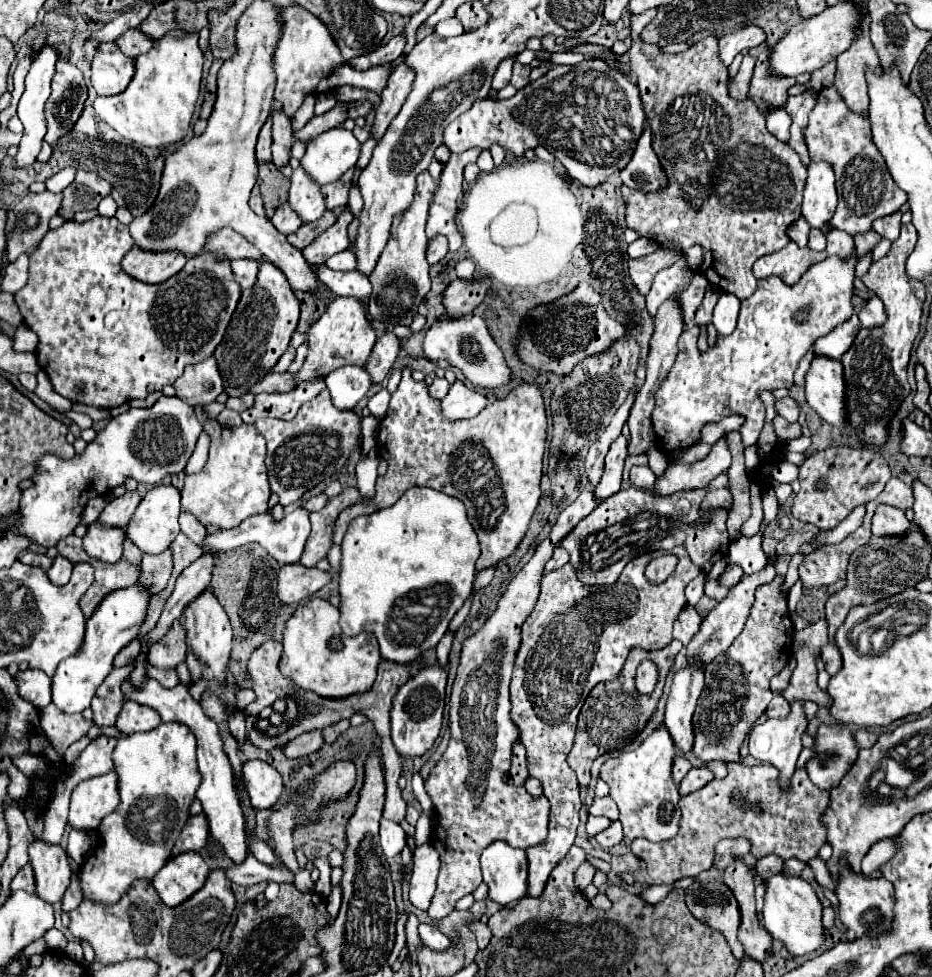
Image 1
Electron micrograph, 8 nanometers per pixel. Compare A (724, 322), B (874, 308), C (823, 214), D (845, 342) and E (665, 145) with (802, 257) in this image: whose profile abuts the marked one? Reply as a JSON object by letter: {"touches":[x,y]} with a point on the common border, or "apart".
{"A":"apart","B":"apart","C":"apart","D":"apart","E":{"touches":[765,255]}}

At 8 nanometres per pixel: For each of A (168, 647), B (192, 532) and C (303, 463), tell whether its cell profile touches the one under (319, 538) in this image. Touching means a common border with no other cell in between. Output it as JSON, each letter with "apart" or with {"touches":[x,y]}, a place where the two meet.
{"A":"apart","B":"apart","C":"apart"}

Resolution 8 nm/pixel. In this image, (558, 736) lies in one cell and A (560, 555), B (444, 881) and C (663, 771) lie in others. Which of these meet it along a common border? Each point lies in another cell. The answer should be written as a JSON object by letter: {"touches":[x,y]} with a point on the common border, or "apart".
{"A":{"touches":[557,569]},"B":{"touches":[514,660]},"C":"apart"}

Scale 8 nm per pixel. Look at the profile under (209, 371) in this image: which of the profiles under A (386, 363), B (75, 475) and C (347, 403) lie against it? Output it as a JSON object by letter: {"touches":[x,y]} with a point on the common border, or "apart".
{"A":"apart","B":{"touches":[184,401]},"C":"apart"}

